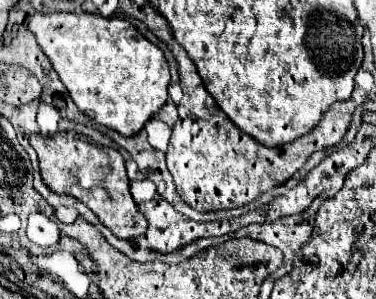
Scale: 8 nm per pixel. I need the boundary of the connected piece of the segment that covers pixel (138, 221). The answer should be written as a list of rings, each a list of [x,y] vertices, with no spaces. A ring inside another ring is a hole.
[[[57,132],[55,136],[31,134],[29,144],[37,152],[41,178],[47,188],[51,188],[55,194],[67,194],[87,204],[117,238],[135,238],[135,236],[145,234],[147,220],[137,210],[137,204],[133,202],[133,196],[129,192],[129,178],[125,172],[125,162],[117,150],[97,148],[81,138],[71,136],[71,132]],[[93,154],[107,154],[107,166],[99,158],[95,158],[93,162]]]

